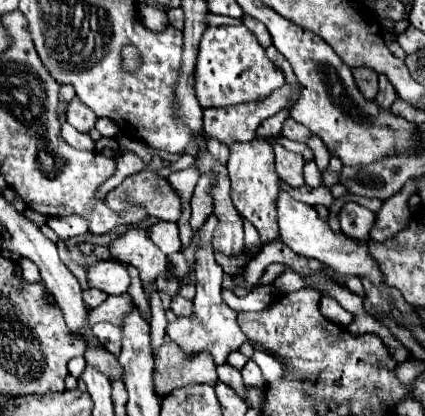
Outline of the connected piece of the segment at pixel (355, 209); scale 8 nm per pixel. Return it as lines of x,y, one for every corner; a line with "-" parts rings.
346,203
340,211
340,227
342,231
358,241
368,241
370,227
374,225
376,215
358,203

